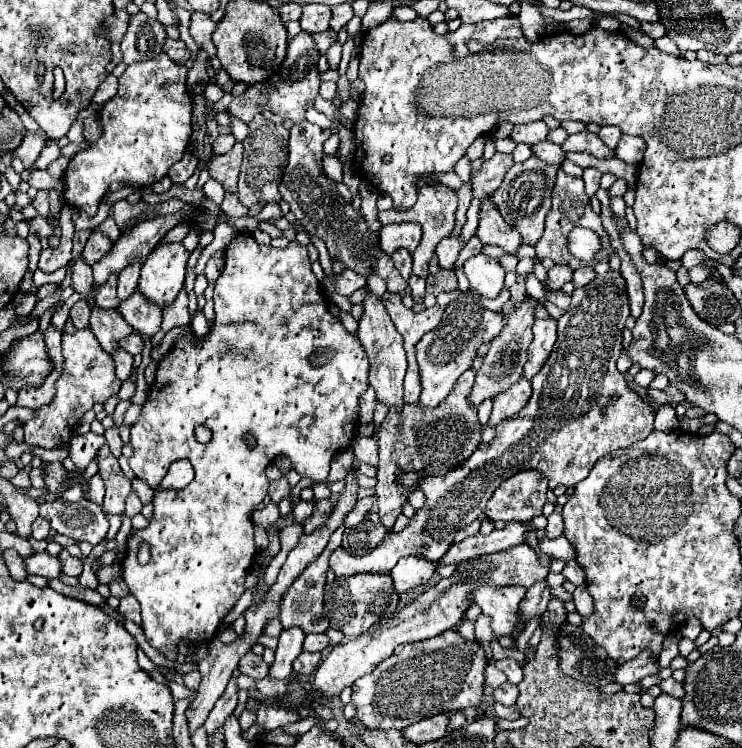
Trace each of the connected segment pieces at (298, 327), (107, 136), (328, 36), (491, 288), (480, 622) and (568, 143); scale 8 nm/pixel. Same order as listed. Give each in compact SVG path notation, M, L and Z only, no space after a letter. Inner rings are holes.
M238 233L230 245L224 251L224 271L220 273L216 285L214 285L214 311L216 311L216 319L214 325L210 329L210 335L206 341L196 341L194 335L186 335L180 341L174 343L174 351L170 351L160 363L158 363L158 373L156 373L156 381L150 387L148 399L144 403L142 415L140 419L132 425L130 431L130 443L134 447L134 455L130 457L130 467L136 473L138 479L148 481L148 485L156 491L154 493L154 515L150 519L150 525L136 531L130 539L127 540L126 557L122 561L122 579L126 581L130 595L134 595L136 599L140 599L140 607L142 607L142 629L144 635L148 639L148 643L160 651L166 659L176 661L178 655L178 643L180 641L192 641L192 643L202 643L202 641L210 641L220 625L220 621L230 613L230 609L236 605L236 601L240 599L240 595L246 591L244 589L244 577L246 571L252 563L252 557L256 553L254 547L254 525L250 521L252 511L256 509L256 505L266 497L266 475L264 469L266 465L278 455L284 453L291 459L292 468L298 471L302 477L310 477L314 483L324 481L328 477L330 471L330 461L334 457L334 453L338 451L338 447L348 447L352 445L354 437L356 437L356 423L358 423L358 411L360 411L360 397L366 393L366 385L368 385L368 369L370 365L364 363L364 349L356 347L356 337L350 335L348 331L344 331L344 325L340 323L340 319L336 319L330 311L328 311L328 303L326 297L320 293L318 285L312 285L312 269L310 269L310 261L308 261L308 251L306 247L298 245L296 241L292 241L286 249L274 249L272 245L260 245L254 241L254 237L250 233ZM196 425L206 425L212 429L212 439L202 445L196 437L194 437L194 429ZM244 435L252 435L256 439L254 447L248 445ZM178 459L188 459L194 465L196 477L194 481L184 487L182 491L158 491L158 483L162 481L162 477L166 475L168 467L178 461ZM146 541L150 543L150 553L152 559L146 565L138 565L136 561L136 551L138 551L138 543Z
M166 53L126 67L118 79L118 93L100 109L102 135L68 163L62 195L68 205L94 217L112 181L150 187L168 175L170 167L182 159L192 135L192 99L186 89L186 73L188 69L170 61Z
M330 29L330 31L324 31L324 33L318 33L318 35L312 35L316 47L330 47L334 41L336 41L336 33Z
M484 253L470 257L464 263L464 275L470 281L470 289L494 299L504 287L504 267L498 259L492 259Z
M480 615L478 619L476 619L476 639L478 641L490 641L490 639L494 639L496 635L492 633L492 629L490 629L490 617L486 617L486 615Z
M590 131L568 135L568 139L562 143L562 149L564 151L584 151L584 153L590 153L590 155L594 155L598 159L612 159L612 157L616 157L616 151L608 149L602 143L602 139L596 133L590 133Z

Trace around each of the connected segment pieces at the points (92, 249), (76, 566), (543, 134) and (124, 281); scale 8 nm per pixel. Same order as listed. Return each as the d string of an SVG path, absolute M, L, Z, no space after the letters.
M92 233L90 239L86 241L84 251L82 251L84 263L94 265L94 263L98 261L98 257L102 257L102 253L108 253L108 251L110 251L110 245L112 245L112 241L110 241L106 235L102 235L102 233Z
M62 551L62 553L58 555L58 559L60 559L60 563L62 563L62 573L72 575L72 577L78 577L78 575L82 573L82 561L76 559L76 557L72 557L68 551Z
M536 121L536 123L526 123L526 125L514 125L512 129L512 139L516 143L528 143L534 145L538 141L546 141L548 139L548 127L544 121Z
M130 265L130 269L124 269L118 275L118 299L126 301L138 287L140 277L140 265Z

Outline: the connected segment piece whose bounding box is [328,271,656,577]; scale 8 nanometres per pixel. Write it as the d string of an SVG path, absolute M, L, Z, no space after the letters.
M610 271L604 277L596 275L596 279L590 281L590 285L575 289L570 309L558 319L558 341L554 345L554 351L550 353L546 365L530 379L532 397L526 403L526 407L518 411L514 417L504 419L496 427L496 437L492 439L492 443L488 445L480 443L464 463L448 469L444 475L428 475L422 481L418 481L418 489L426 495L426 503L422 509L414 513L414 517L402 531L398 533L390 531L388 537L376 549L372 549L362 557L354 557L346 553L342 547L332 551L328 563L330 569L336 573L336 577L350 577L358 573L384 575L390 573L390 569L396 565L398 559L410 555L424 557L428 561L438 561L438 557L442 557L442 553L446 553L446 549L452 545L456 531L480 517L494 489L502 481L506 481L506 477L512 477L514 473L532 467L540 469L548 477L550 489L558 485L574 487L588 477L590 469L600 457L618 449L626 449L640 439L646 439L654 429L652 425L656 411L650 407L648 401L644 401L638 395L636 389L632 389L630 379L626 379L626 375L620 375L616 369L616 359L622 353L622 329L628 315L630 307L624 279L616 271Z

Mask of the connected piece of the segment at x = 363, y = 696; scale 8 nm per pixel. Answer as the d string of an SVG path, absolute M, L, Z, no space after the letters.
M454 629L420 643L398 645L392 657L382 661L376 671L352 685L356 717L366 729L400 731L438 713L476 707L482 703L486 661L482 647L476 641L464 641Z

